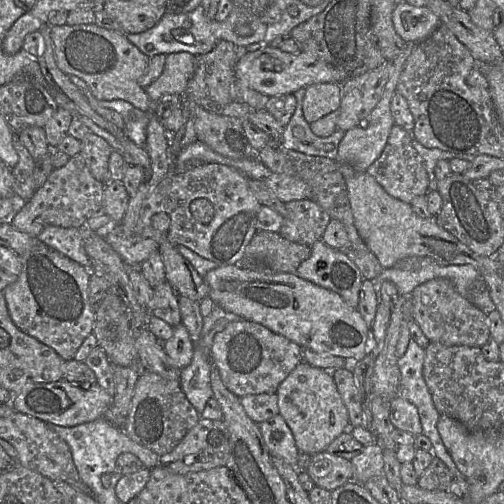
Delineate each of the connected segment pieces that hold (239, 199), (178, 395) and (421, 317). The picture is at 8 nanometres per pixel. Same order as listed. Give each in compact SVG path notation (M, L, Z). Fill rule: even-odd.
M219 163L202 164L185 172L172 171L152 189L144 201L135 234L154 238L158 248L164 240L175 246L185 246L219 266L240 264L257 232L257 215L262 207L250 190L249 181L236 169ZM199 198L207 199L213 205L214 217L208 224L197 221L190 211L191 202ZM160 212L170 218L167 233L152 227L151 216Z
M144 370L135 386L124 431L137 443L157 454L171 452L199 422L201 415L186 397L179 381Z
M432 279L415 288L409 298L413 320L430 342L481 348L491 338L487 314L466 300L448 279Z

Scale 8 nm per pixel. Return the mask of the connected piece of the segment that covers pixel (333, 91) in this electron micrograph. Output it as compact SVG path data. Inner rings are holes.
M317 83L305 88L303 115L310 124L334 112L341 104L341 84Z

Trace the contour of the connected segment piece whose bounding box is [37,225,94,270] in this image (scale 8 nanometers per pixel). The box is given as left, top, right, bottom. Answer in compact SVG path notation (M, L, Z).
M55 225L46 226L37 236L38 240L48 247L57 250L92 270L91 262L84 248L84 240L94 231L86 226L80 228L64 228Z

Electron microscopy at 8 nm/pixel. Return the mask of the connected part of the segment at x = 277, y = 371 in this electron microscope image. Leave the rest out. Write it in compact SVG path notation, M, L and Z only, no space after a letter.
M243 319L228 324L215 335L211 359L224 384L239 398L276 393L280 384L304 361L301 346L261 324Z

